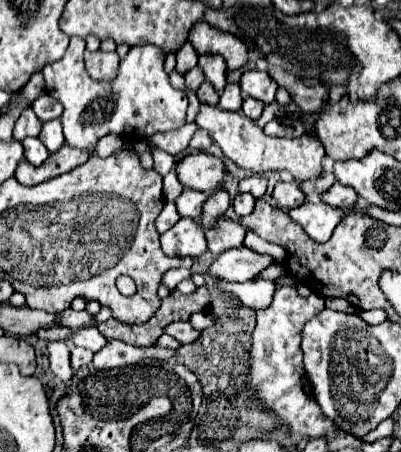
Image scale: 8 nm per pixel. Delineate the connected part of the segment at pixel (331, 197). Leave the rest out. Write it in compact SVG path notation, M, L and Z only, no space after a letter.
M335 183L327 193L321 195L323 203L331 205L331 207L341 207L341 209L351 209L357 205L357 195L355 195L355 189L353 187L347 187L347 185L341 185L341 183Z

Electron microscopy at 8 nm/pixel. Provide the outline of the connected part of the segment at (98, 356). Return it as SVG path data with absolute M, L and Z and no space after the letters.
M111 341L105 349L95 353L93 367L95 369L115 369L115 367L129 367L143 359L169 360L173 357L171 349L163 347L131 347L123 341Z

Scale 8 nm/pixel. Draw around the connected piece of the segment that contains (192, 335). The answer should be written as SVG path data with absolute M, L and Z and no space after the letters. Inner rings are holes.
M171 323L171 327L167 327L167 331L165 331L167 335L171 335L171 337L175 337L179 343L193 343L197 337L199 337L199 331L195 331L193 327L191 327L191 323Z

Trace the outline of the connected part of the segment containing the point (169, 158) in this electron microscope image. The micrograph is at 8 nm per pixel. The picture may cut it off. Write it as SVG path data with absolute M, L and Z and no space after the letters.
M153 147L151 153L153 153L153 161L155 161L153 169L155 169L159 175L167 175L167 173L171 171L173 163L175 163L175 161L173 161L173 155L169 155L169 153L165 153L165 151L157 149L157 147Z

